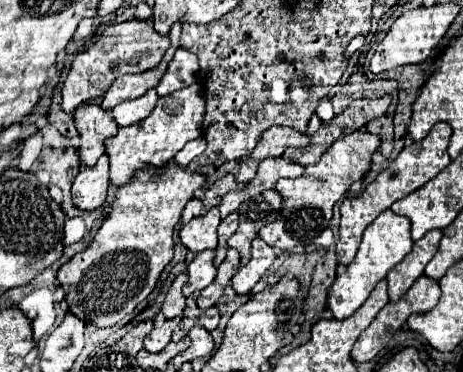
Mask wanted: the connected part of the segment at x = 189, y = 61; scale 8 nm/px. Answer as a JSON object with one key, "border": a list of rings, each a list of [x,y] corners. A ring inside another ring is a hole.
{"border":[[[178,49],[172,57],[172,61],[168,63],[166,73],[162,75],[156,91],[158,95],[168,95],[176,89],[182,89],[190,83],[194,83],[198,79],[198,57],[188,51],[188,49]]]}

